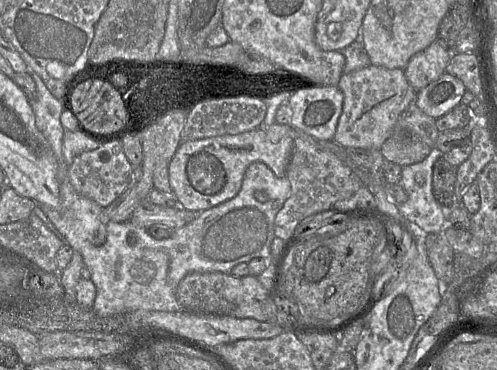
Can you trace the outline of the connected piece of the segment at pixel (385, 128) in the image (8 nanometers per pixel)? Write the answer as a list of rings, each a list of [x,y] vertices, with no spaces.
[[[369,65],[365,68],[343,73],[337,87],[344,94],[342,112],[333,141],[345,148],[364,150],[381,149],[392,135],[400,114],[415,101],[416,92],[408,83],[404,69],[388,69]]]

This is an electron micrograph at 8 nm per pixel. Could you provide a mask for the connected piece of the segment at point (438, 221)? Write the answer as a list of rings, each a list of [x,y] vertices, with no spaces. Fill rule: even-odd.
[[[432,147],[423,161],[401,166],[402,175],[398,184],[406,191],[408,199],[397,205],[397,208],[408,222],[421,230],[422,234],[440,233],[446,226],[446,210],[437,202],[432,191],[433,165],[443,155],[438,148]],[[417,172],[422,172],[423,184],[415,181]]]

